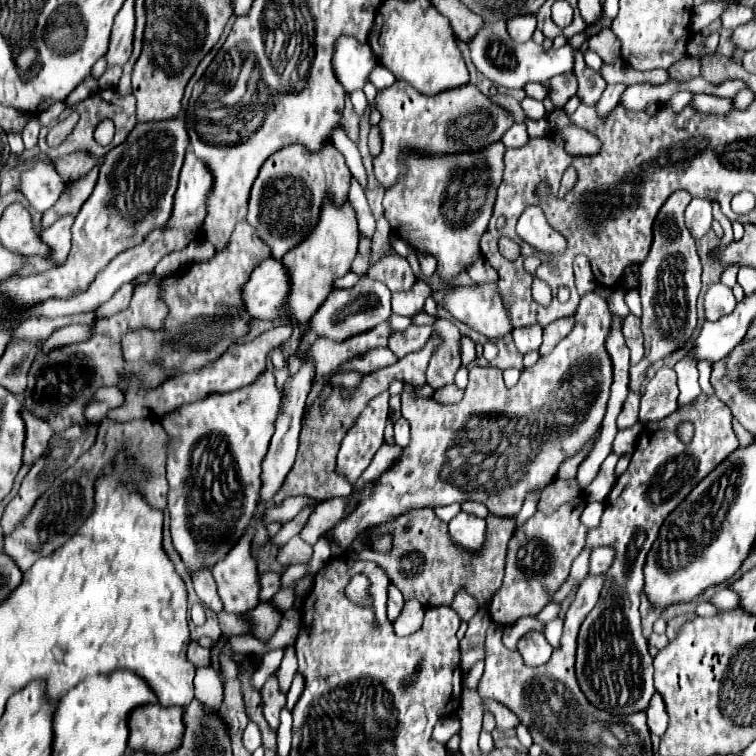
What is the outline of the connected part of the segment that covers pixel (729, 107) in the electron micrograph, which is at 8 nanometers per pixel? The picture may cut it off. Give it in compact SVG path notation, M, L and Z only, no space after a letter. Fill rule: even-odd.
M693 93L691 109L695 109L697 113L713 113L713 115L727 115L733 113L733 99L731 97L717 97L717 95L707 95L707 93Z

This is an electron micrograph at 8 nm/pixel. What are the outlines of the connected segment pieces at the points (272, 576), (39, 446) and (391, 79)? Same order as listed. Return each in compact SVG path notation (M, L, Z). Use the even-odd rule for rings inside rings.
M261 573L259 575L259 583L261 583L261 593L259 593L259 599L261 601L269 601L277 591L279 591L279 573Z
M23 409L23 419L27 423L27 445L25 445L23 461L25 465L33 465L47 451L53 431L45 421L35 419L27 409Z
M377 65L375 67L375 73L371 73L371 83L381 91L381 89L385 89L385 87L389 87L389 85L393 85L397 79L395 79L395 75L389 71L389 69L385 69L383 65Z

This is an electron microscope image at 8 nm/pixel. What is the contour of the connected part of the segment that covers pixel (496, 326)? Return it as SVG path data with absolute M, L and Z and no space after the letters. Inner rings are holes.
M455 285L445 297L445 307L455 319L489 339L505 337L513 331L495 285Z

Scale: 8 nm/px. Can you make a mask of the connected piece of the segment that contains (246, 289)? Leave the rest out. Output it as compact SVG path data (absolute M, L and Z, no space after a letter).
M271 257L261 261L253 269L249 281L241 287L241 301L243 301L243 307L247 309L247 313L251 315L251 319L267 319L267 321L279 319L285 297L287 297L287 271L283 271L281 261L271 259Z

